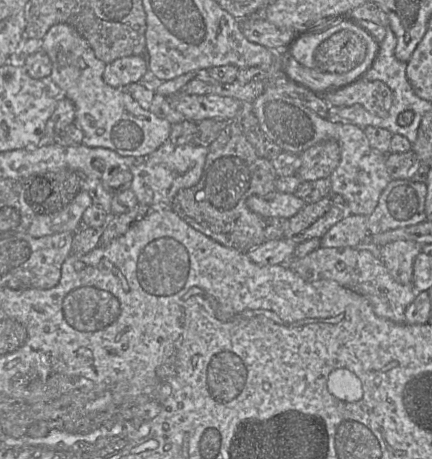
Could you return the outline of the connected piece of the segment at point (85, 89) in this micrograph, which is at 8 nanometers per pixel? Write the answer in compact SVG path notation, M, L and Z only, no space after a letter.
M56 24L42 40L42 48L52 62L49 78L59 87L61 95L73 102L74 123L84 133L83 145L110 149L121 156L144 158L169 141L172 124L143 109L125 89L105 83L106 63L95 56L90 44L72 26Z

